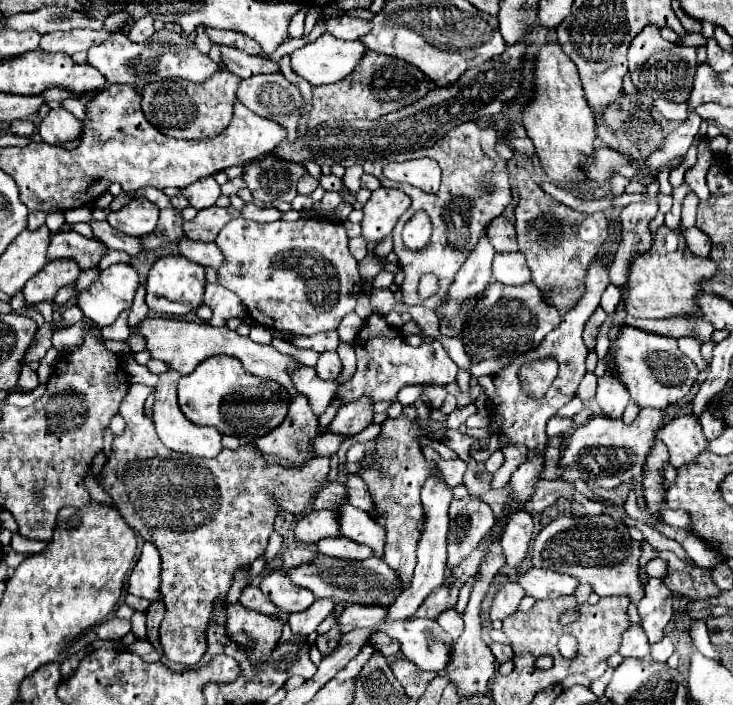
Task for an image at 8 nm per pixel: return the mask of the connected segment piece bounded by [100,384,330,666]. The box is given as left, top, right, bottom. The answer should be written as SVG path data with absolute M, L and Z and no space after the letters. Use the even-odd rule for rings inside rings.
M130 384L128 393L122 400L119 408L119 413L126 420L126 430L114 438L114 446L110 450L110 458L106 460L104 468L100 470L100 480L102 480L102 486L104 490L112 496L118 512L122 514L122 518L142 536L142 540L148 540L148 542L154 542L158 546L158 552L162 556L162 574L160 574L160 590L164 594L164 604L166 604L166 616L162 620L162 626L160 626L160 646L164 650L164 654L176 662L176 664L184 664L184 666L194 666L200 662L204 650L206 650L206 630L208 630L208 618L210 618L210 610L212 610L212 602L216 596L224 596L230 588L230 582L232 582L232 574L236 568L240 566L246 566L246 564L252 564L258 556L264 554L266 550L266 544L268 544L268 536L272 532L272 526L274 526L274 518L276 518L276 510L278 510L278 504L272 502L272 496L276 496L280 500L280 506L288 512L304 512L306 506L310 504L312 496L316 494L316 490L320 490L320 486L326 486L328 480L328 472L330 472L330 460L328 458L312 458L306 462L306 466L302 470L286 470L282 466L270 466L266 462L262 462L262 458L252 450L252 448L244 448L240 446L238 450L222 450L218 458L212 458L212 468L206 468L202 464L202 460L196 460L188 454L176 454L172 450L168 450L160 438L156 436L156 430L152 426L152 420L146 418L143 414L143 407L147 397L153 392L153 388L144 384Z

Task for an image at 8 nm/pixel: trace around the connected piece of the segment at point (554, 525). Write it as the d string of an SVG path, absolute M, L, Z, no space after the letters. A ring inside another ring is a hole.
M564 514L544 526L534 538L530 562L534 568L570 574L580 584L590 584L598 596L628 596L638 604L642 598L642 584L638 582L640 552L640 544L630 538L628 528L610 516L574 518Z

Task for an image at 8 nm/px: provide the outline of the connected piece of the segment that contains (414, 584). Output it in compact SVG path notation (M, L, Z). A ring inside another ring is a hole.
M430 478L424 484L422 490L422 504L426 510L426 528L424 534L418 542L418 564L414 570L414 578L410 582L410 586L402 592L402 596L396 598L396 602L392 606L388 606L388 622L398 622L398 620L408 620L416 608L424 602L424 598L436 588L440 586L440 582L444 582L446 576L446 536L448 536L448 506L452 502L452 488L444 482L440 482L438 478Z

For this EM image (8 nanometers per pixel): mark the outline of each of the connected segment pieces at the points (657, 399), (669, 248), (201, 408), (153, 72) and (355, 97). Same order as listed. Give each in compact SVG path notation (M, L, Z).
M632 326L620 328L604 362L606 362L606 372L616 372L616 376L628 390L630 400L638 408L664 410L666 406L684 398L698 376L696 366L686 356L680 358L678 342L674 338L666 338Z
M660 226L652 232L652 244L646 252L634 256L624 292L624 310L634 318L668 318L678 314L696 314L696 292L700 290L700 280L710 278L716 266L708 258L694 256L680 230Z
M212 356L178 382L178 404L188 420L194 424L214 426L222 434L238 438L258 434L262 426L270 426L270 430L280 426L288 414L292 398L292 390L278 382L244 372L242 362L232 356Z
M166 28L156 30L152 36L152 42L136 44L126 34L110 34L110 38L102 44L96 44L88 50L88 64L98 68L108 84L130 84L130 86L146 86L148 82L156 82L156 78L166 76L178 76L188 78L190 82L204 82L204 78L212 76L218 66L204 54L192 48L192 42L182 38L180 34L174 34Z
M368 50L352 74L348 74L340 82L312 88L312 110L308 116L308 128L314 128L332 118L376 120L388 112L398 110L400 106L408 106L416 102L428 92L428 86L430 80L420 70L416 70L416 66Z

